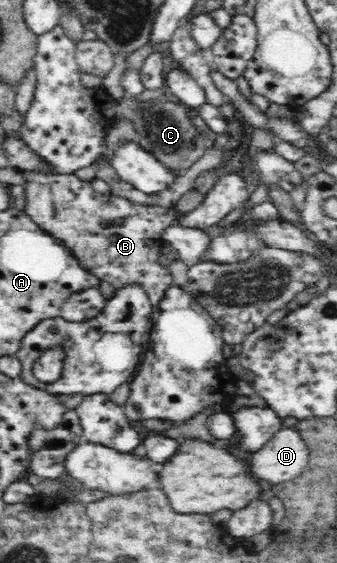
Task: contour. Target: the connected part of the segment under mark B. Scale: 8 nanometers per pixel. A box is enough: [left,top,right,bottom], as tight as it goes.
[23,171,179,307]

